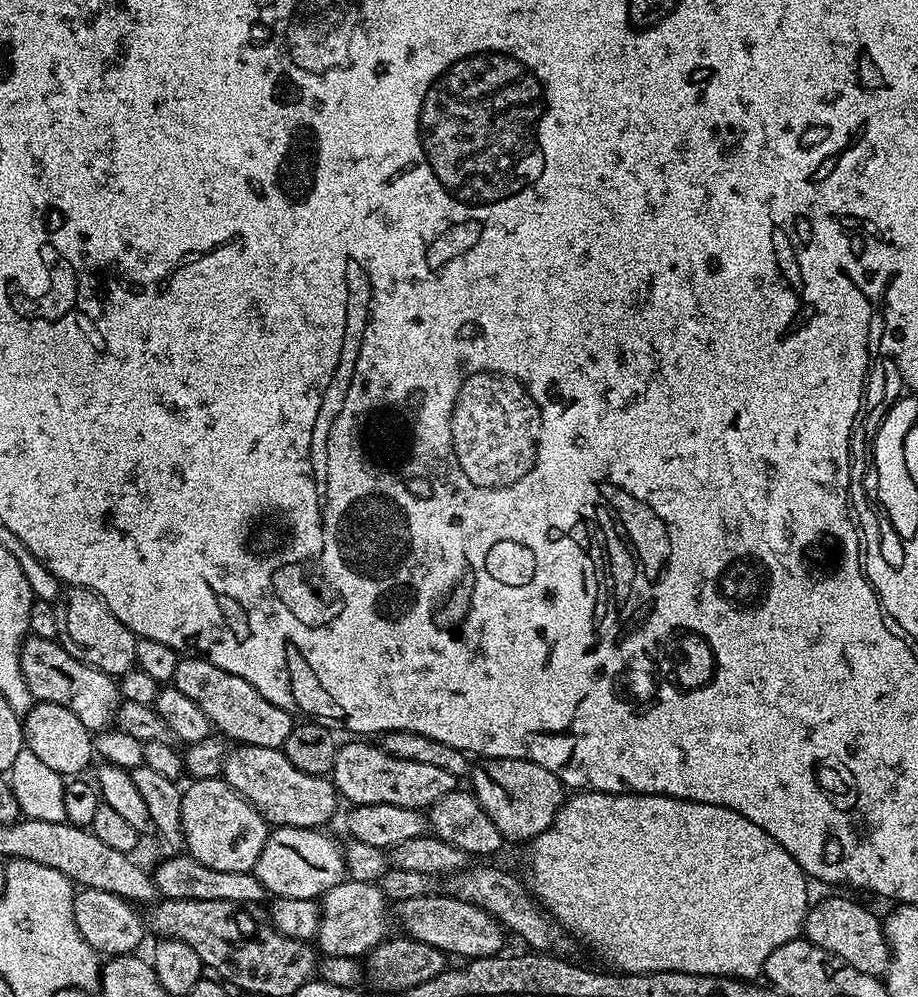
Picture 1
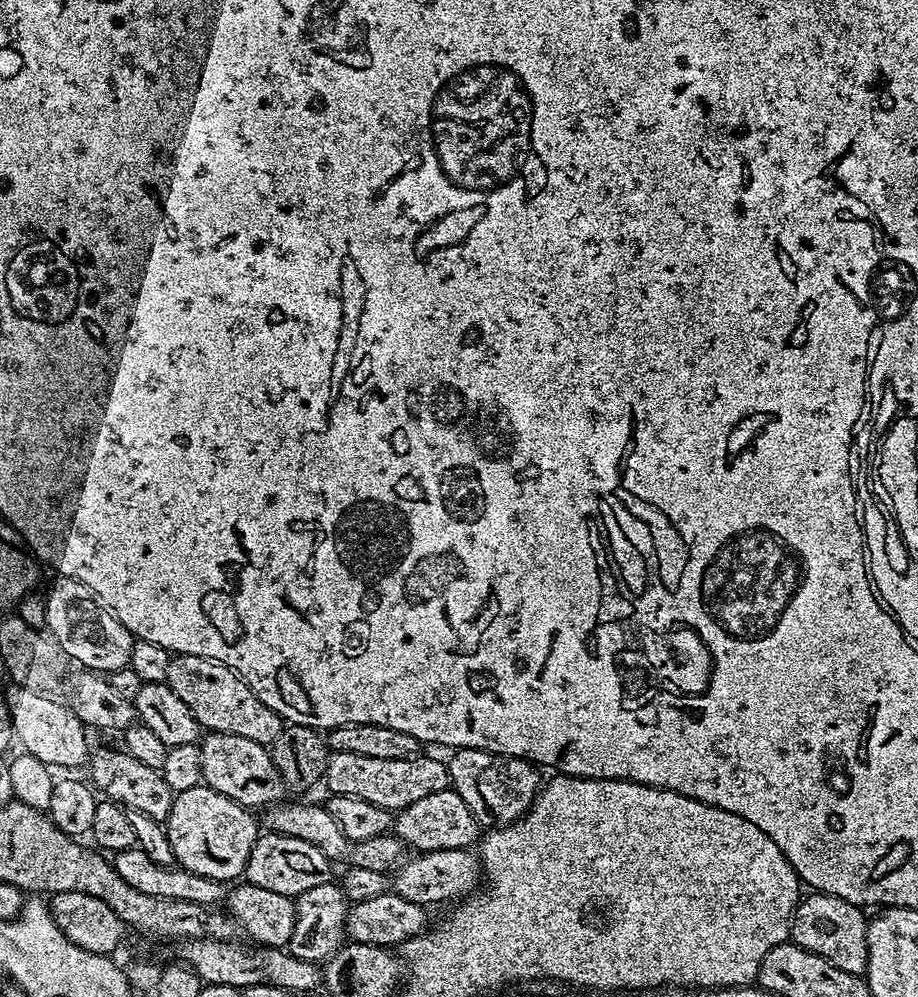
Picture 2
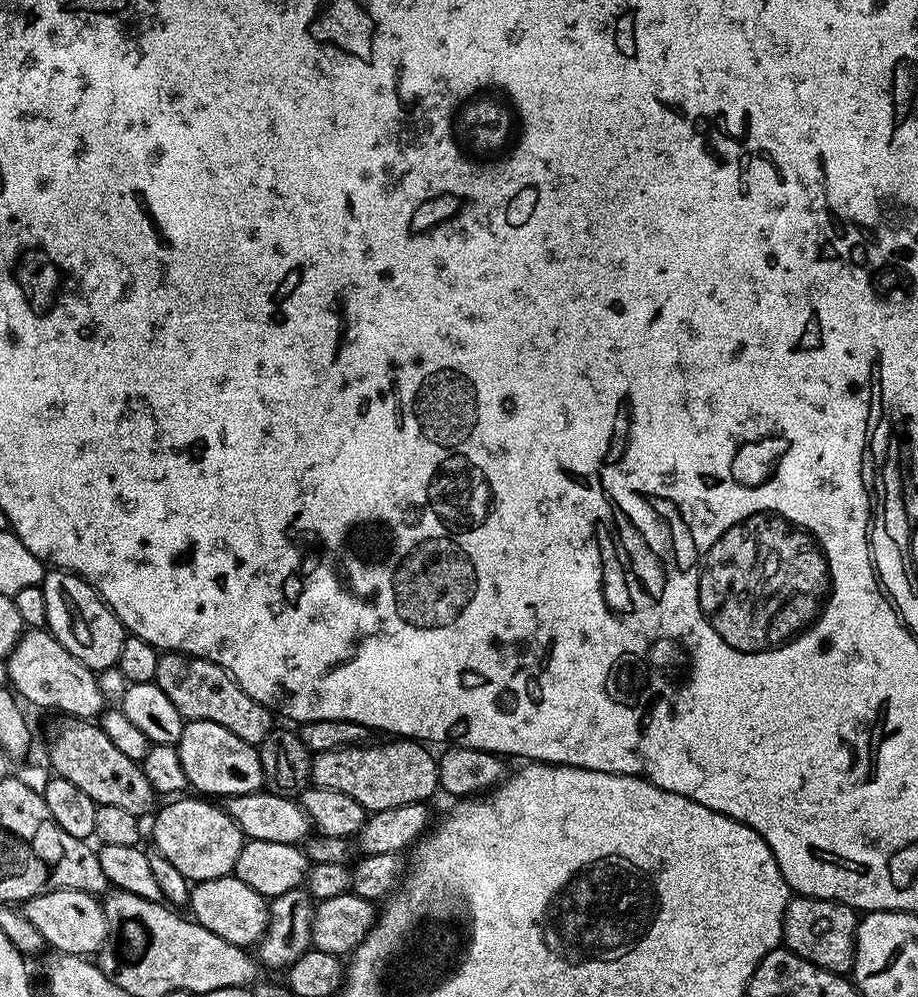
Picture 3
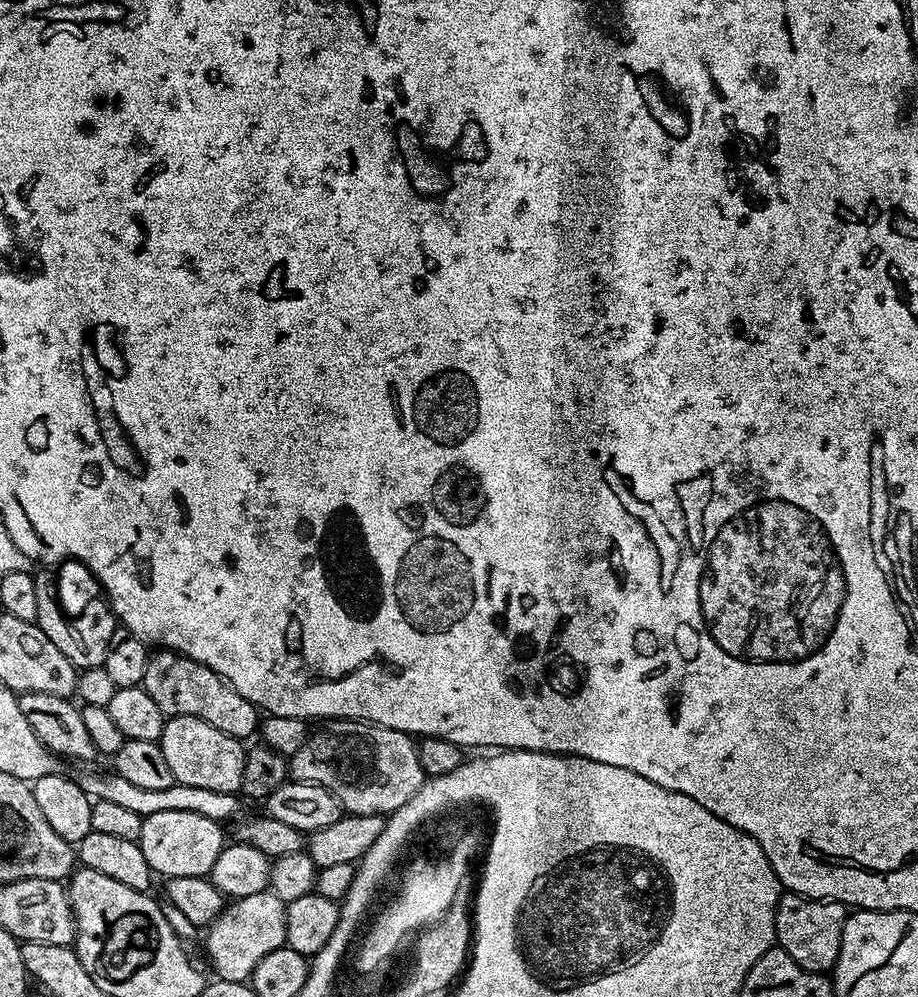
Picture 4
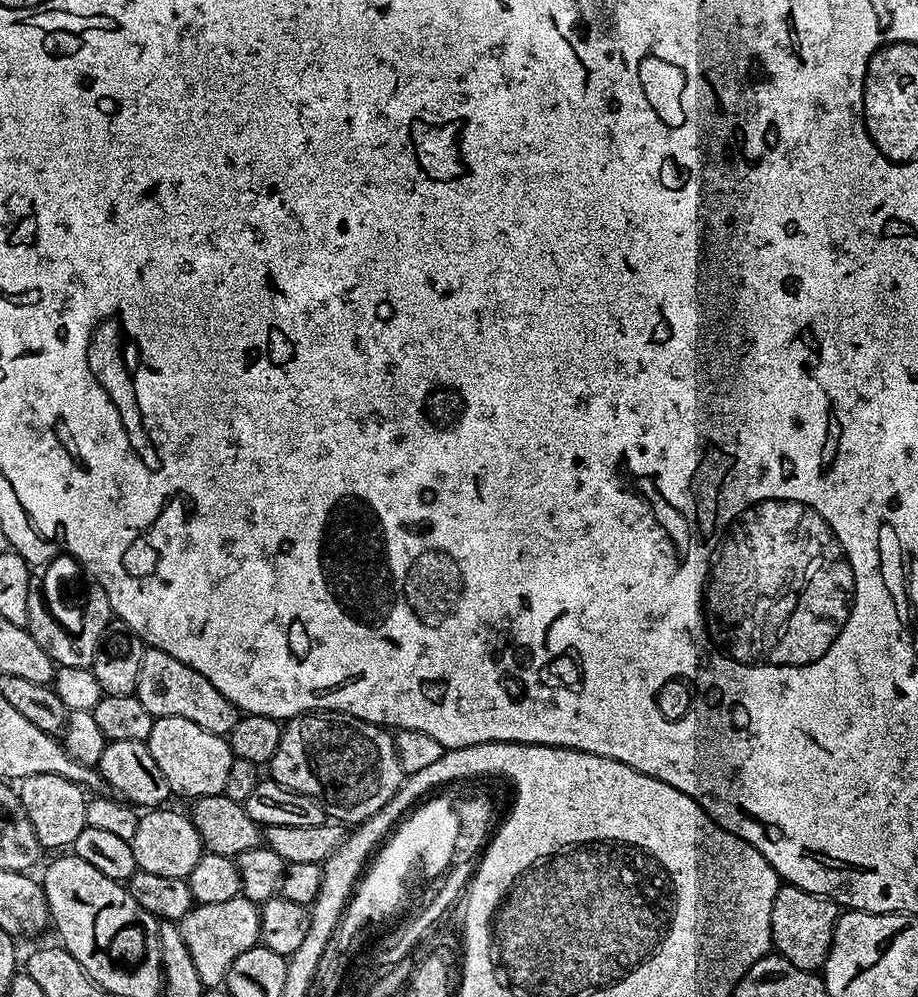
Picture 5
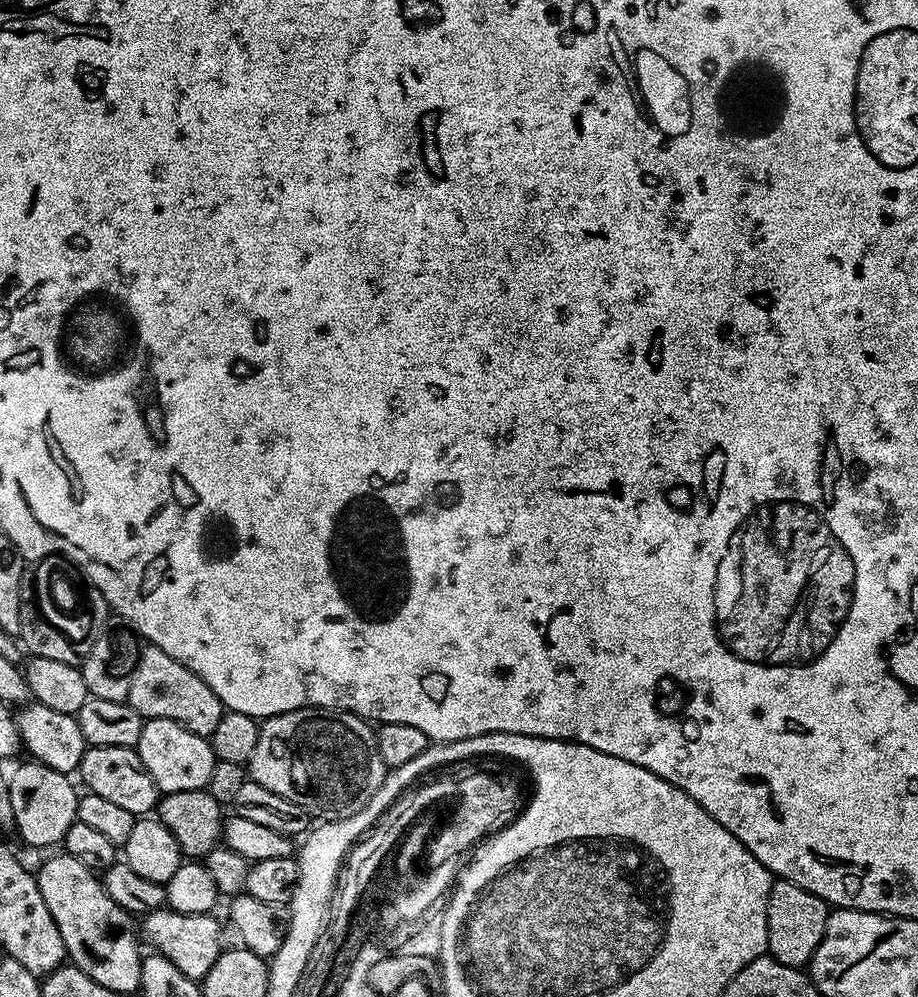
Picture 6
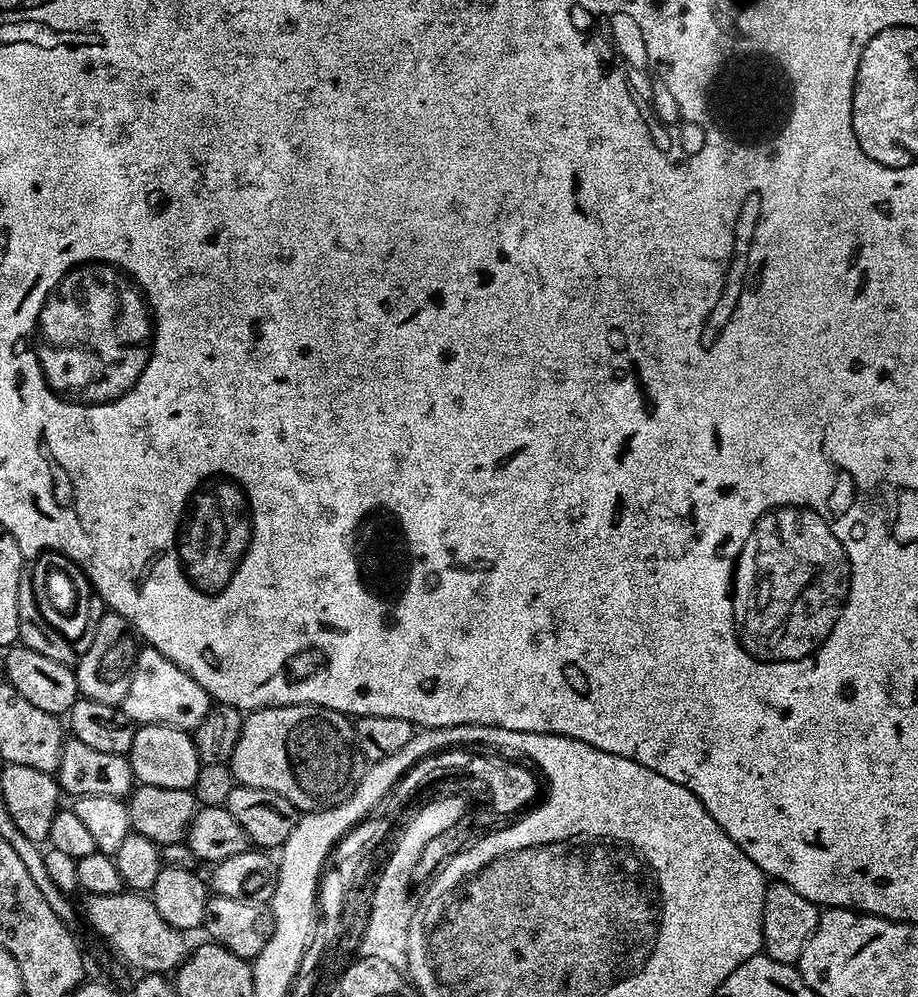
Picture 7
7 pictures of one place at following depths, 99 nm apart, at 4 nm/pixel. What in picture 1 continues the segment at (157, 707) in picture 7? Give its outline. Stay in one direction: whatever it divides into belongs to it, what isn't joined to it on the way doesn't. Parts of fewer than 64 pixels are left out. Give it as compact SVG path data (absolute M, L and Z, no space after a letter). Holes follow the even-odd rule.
M183 657L178 664L174 686L198 703L221 737L236 740L232 742L237 745L283 749L286 738L290 738L290 730L294 727L293 713L274 706L274 702L262 698L262 694L258 694L250 682L238 678L238 674L230 674L214 666L203 657Z

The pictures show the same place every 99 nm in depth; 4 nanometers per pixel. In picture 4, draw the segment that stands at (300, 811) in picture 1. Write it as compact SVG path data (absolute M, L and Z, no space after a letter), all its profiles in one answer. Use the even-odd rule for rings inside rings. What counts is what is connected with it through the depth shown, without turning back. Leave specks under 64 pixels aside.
M193 716L167 717L158 743L170 765L170 774L175 783L202 786L202 790L240 792L245 745L232 736L222 734L222 730L210 726L210 722L202 722L202 718Z

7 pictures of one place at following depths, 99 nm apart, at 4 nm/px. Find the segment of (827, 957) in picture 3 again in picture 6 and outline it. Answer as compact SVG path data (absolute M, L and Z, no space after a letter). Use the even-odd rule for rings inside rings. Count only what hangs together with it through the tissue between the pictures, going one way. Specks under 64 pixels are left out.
M773 879L766 906L767 955L791 968L803 969L811 965L814 950L818 950L826 934L829 911L830 905L810 894L810 890L802 890L802 886L789 880Z

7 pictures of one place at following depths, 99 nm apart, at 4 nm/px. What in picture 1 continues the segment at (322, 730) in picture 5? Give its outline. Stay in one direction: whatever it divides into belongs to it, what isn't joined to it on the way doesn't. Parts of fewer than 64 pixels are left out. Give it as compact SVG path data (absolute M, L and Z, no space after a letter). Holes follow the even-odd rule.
M352 738L349 744L341 743L336 750L336 761L330 779L341 797L349 800L349 805L389 804L403 808L427 810L446 794L457 791L457 777L446 774L438 766L425 766L422 762L406 762L406 758L394 758L375 743L367 744L367 739Z

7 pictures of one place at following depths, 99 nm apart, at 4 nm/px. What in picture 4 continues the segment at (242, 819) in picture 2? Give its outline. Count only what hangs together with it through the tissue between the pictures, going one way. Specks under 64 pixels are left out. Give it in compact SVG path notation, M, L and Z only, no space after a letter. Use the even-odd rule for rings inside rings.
M162 810L144 817L142 834L138 841L146 862L157 877L202 876L211 873L214 862L226 843L221 821L202 818L202 814L190 814L186 810Z

